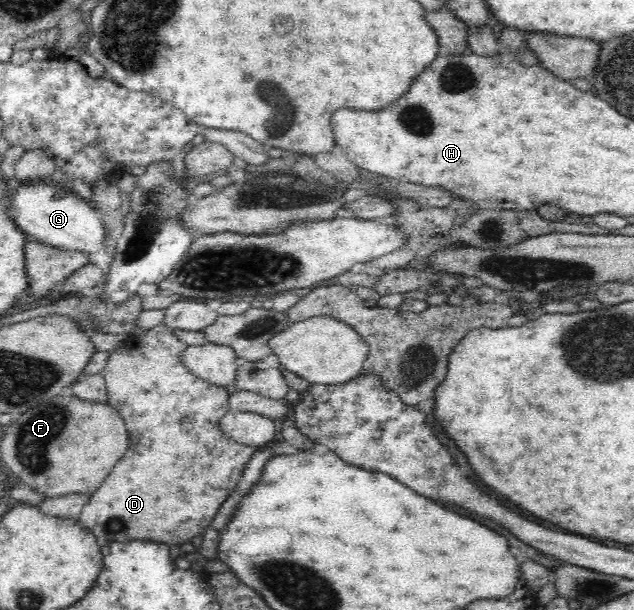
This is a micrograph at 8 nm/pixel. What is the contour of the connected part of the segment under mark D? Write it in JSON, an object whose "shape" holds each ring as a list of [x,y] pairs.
{"shape":[[[163,322],[140,336],[128,332],[122,347],[111,354],[104,367],[107,402],[125,421],[129,448],[110,477],[90,496],[79,516],[78,521],[92,530],[100,547],[105,542],[130,540],[158,541],[179,547],[190,543],[194,536],[202,536],[222,504],[234,494],[232,489],[239,486],[249,468],[248,462],[259,449],[229,438],[222,431],[221,421],[231,410],[230,392],[196,375],[182,361],[182,354],[188,348],[190,344],[180,340],[174,328]]]}

